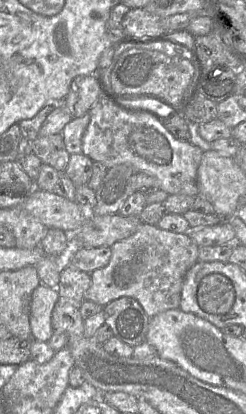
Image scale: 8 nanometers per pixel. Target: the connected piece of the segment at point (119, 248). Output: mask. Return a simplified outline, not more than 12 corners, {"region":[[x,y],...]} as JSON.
{"region":[[142,223],[90,273],[84,301],[180,309],[199,261],[188,233]]}

